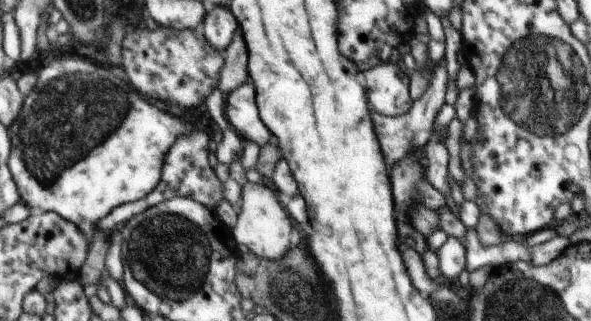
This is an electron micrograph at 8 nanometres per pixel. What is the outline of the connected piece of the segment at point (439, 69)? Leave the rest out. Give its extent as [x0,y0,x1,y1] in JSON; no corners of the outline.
[369,62,447,166]

